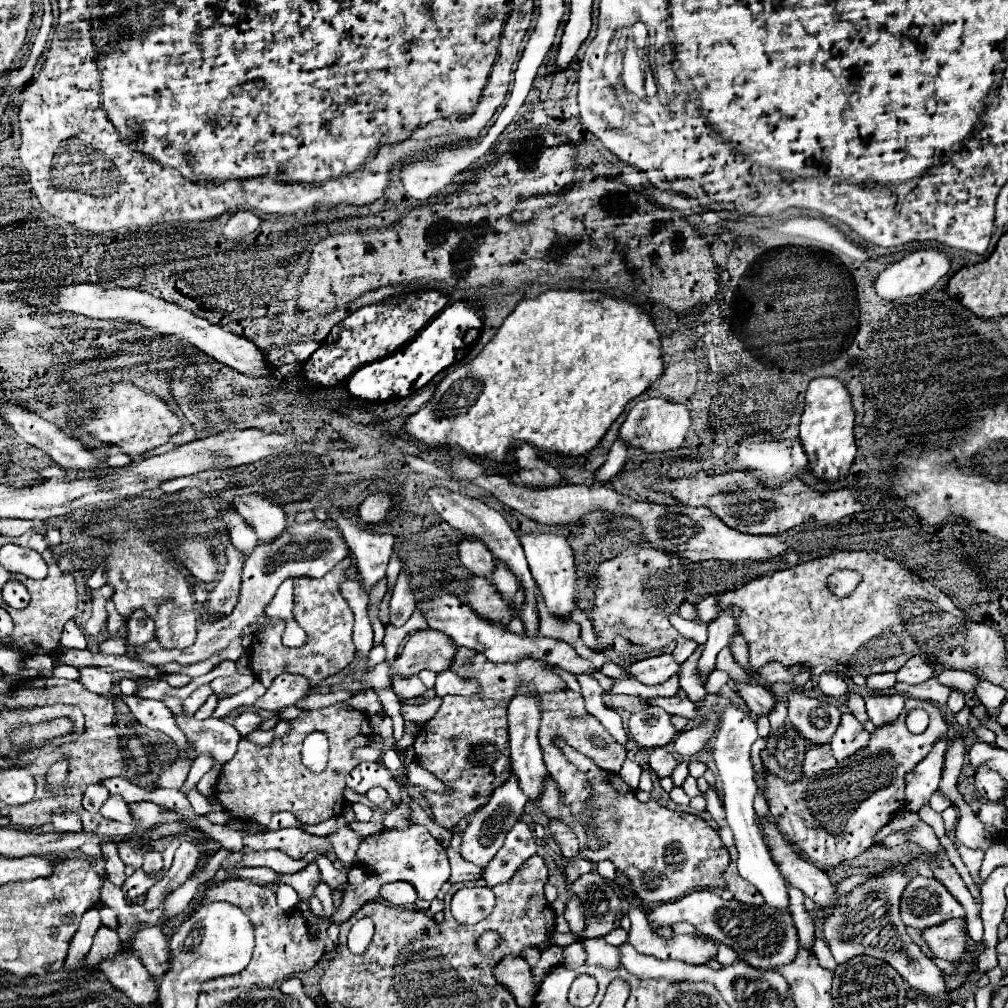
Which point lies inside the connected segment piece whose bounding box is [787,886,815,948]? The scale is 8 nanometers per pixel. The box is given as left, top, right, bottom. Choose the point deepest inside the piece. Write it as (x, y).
(803, 920)

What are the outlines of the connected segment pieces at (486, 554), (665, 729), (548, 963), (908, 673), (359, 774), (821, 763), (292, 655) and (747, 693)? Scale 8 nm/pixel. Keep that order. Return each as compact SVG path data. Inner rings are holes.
M473 538L461 540L459 558L461 558L463 566L469 570L469 574L485 578L485 580L491 580L495 560L493 560L491 552L485 548L485 544L481 544L481 542L473 540Z
M651 706L647 712L637 712L629 718L629 736L641 748L667 746L675 734L677 730L671 726L669 714L659 706Z
M551 944L551 946L541 954L541 962L531 968L531 970L533 970L533 976L535 976L535 982L541 984L541 980L545 978L545 974L547 974L553 966L561 964L561 960L563 960L563 948Z
M911 658L901 670L897 670L899 684L921 684L935 676L935 670L921 658Z
M361 762L347 776L347 786L359 794L365 794L373 786L383 786L395 800L395 804L399 804L401 800L399 786L383 762Z
M829 744L825 746L811 746L805 754L805 762L803 762L803 774L805 776L817 776L829 768L835 768L837 760L831 754Z
M347 556L333 572L327 572L323 578L309 578L309 576L299 576L295 580L295 620L299 626L307 632L307 644L301 648L285 648L281 644L283 636L283 620L273 618L267 628L259 630L255 634L255 640L251 644L251 672L255 672L255 678L269 688L271 682L283 674L299 674L307 677L312 686L319 684L331 674L341 672L345 666L349 666L355 658L355 646L351 640L353 634L353 612L347 604L347 600L341 596L339 586L347 582L347 568L351 566L351 558Z
M739 684L739 694L757 716L769 716L777 702L777 696L773 692L755 684Z

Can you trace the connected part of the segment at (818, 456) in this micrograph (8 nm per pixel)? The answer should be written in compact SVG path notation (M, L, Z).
M815 378L805 394L805 410L799 424L799 440L809 460L809 468L815 478L825 482L837 482L847 478L855 460L851 396L847 388L835 378Z

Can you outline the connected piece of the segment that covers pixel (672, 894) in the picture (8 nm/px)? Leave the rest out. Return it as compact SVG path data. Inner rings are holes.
M557 742L557 746L561 748L563 756L577 766L577 770L587 774L592 798L586 803L586 808L592 815L593 824L585 826L585 816L572 814L570 806L564 803L557 784L550 776L545 779L543 792L535 800L535 804L547 818L559 820L575 832L581 846L581 858L591 862L599 862L605 858L611 860L615 868L631 880L637 896L645 904L673 902L693 888L713 888L725 884L721 874L729 864L729 852L723 846L719 832L713 830L703 818L687 812L675 812L655 802L641 804L635 798L633 790L625 782L621 782L617 774L601 770L591 758L577 754L565 742ZM589 832L595 832L599 850L591 850L587 846Z

